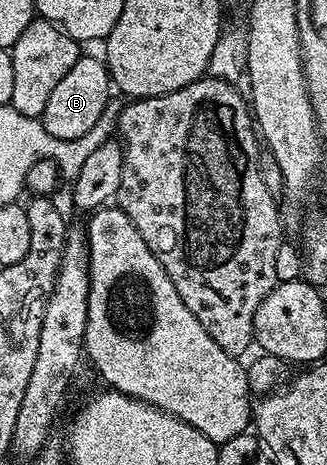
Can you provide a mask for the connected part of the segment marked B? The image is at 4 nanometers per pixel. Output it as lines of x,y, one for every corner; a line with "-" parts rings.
80,56
74,67
54,86
54,91
50,91
50,99
46,99
46,107
39,119
42,127
57,139
74,140
86,135
106,108
114,86
107,64
96,57

